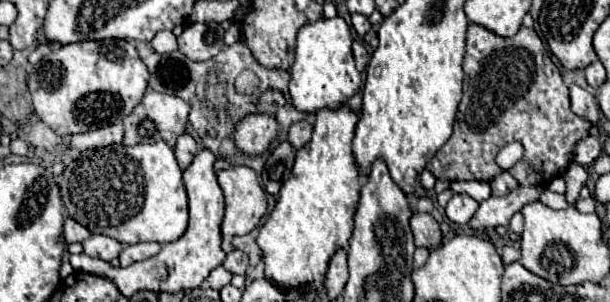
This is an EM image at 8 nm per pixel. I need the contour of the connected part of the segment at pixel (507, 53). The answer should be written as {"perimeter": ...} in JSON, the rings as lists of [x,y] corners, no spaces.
{"perimeter":[[[470,24],[464,54],[464,96],[458,106],[458,116],[450,140],[436,152],[436,156],[426,164],[440,180],[482,180],[490,182],[504,170],[496,164],[496,154],[510,142],[520,142],[524,156],[516,162],[508,174],[512,174],[520,186],[548,186],[556,176],[564,176],[568,170],[576,144],[588,136],[592,124],[586,118],[576,116],[570,110],[568,86],[560,78],[560,70],[550,60],[548,50],[534,28],[520,28],[512,38],[500,38],[482,26]]]}

